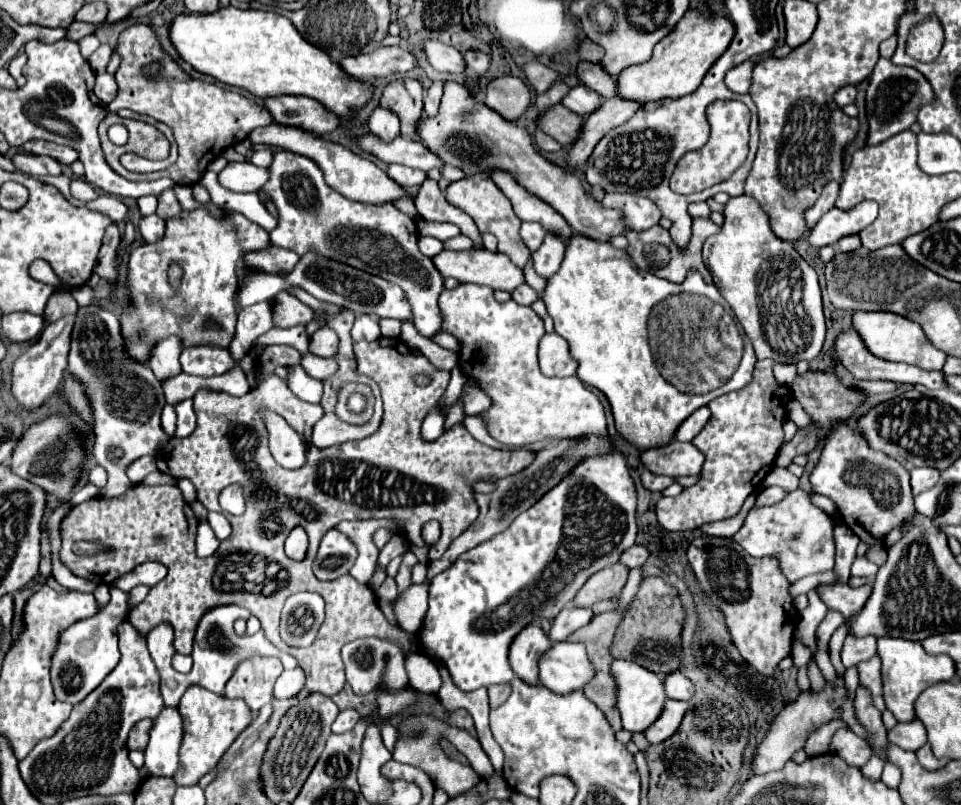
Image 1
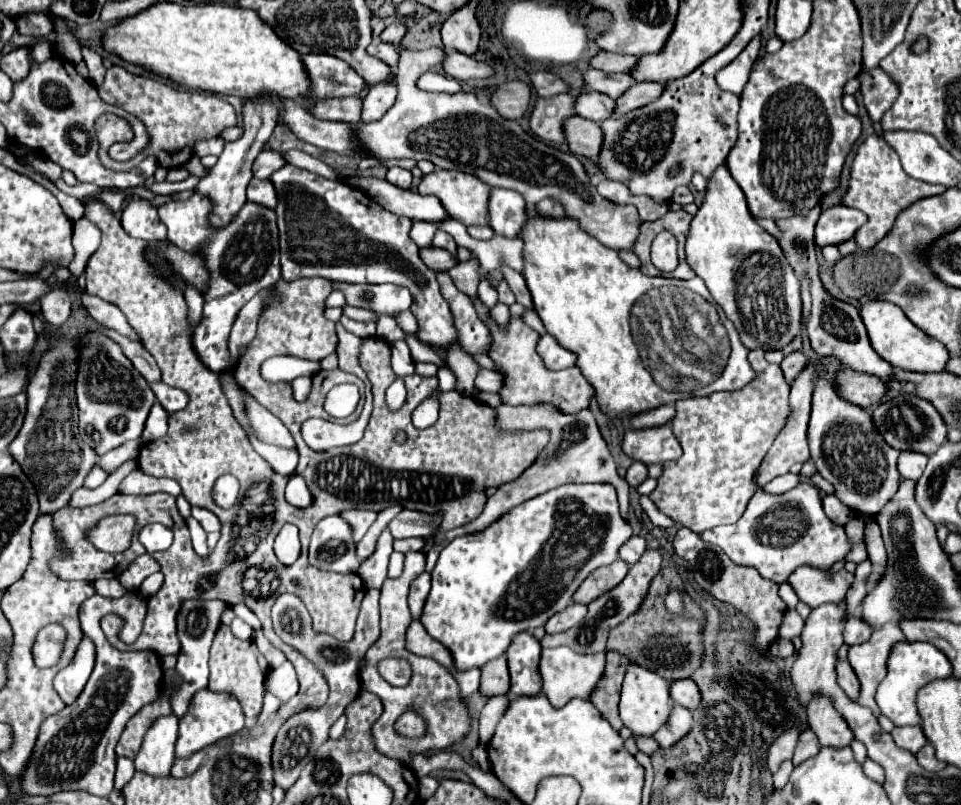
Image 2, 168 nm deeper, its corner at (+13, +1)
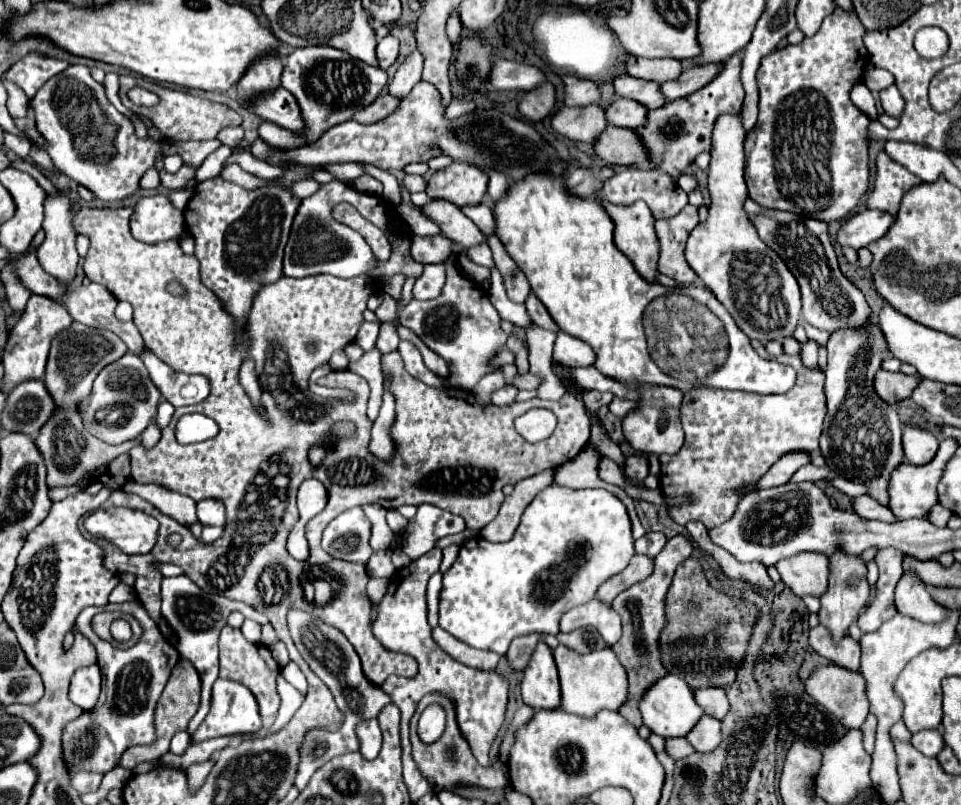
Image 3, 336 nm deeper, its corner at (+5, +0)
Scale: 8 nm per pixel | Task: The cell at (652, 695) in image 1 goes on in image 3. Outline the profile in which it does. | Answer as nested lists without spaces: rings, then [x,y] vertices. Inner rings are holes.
[[[667,674],[667,678],[661,678],[659,682],[655,682],[655,686],[647,690],[647,696],[641,698],[639,710],[643,714],[643,724],[663,738],[687,736],[693,730],[693,726],[701,720],[701,716],[705,714],[703,708],[695,702],[693,690],[687,686],[687,682],[675,674]]]

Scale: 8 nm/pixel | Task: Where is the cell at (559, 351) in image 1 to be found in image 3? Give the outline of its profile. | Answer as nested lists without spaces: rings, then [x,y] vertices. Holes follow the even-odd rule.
[[[559,332],[553,348],[553,360],[569,368],[581,368],[581,366],[595,364],[595,352],[587,342],[569,336],[565,332]]]

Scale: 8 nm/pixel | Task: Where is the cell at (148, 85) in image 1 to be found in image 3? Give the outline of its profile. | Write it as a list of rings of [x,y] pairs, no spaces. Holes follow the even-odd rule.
[[[121,76],[119,82],[121,82],[119,96],[121,96],[123,104],[129,110],[147,116],[161,130],[163,138],[167,138],[167,140],[207,140],[207,138],[215,138],[219,128],[239,126],[241,124],[241,116],[235,110],[231,110],[229,106],[225,106],[225,104],[215,104],[215,102],[197,98],[197,96],[187,94],[187,92],[177,92],[177,90],[171,90],[171,88],[161,88],[161,86],[149,82],[145,78],[141,78],[141,76]],[[135,86],[143,86],[147,90],[155,90],[161,96],[161,102],[157,106],[153,106],[153,108],[135,106],[131,100],[127,100],[127,92],[131,88],[135,88]]]

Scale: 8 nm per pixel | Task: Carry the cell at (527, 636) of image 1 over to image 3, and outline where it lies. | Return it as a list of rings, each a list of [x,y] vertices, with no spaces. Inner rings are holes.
[[[539,642],[521,680],[521,696],[533,710],[557,710],[561,708],[561,690],[553,650]]]

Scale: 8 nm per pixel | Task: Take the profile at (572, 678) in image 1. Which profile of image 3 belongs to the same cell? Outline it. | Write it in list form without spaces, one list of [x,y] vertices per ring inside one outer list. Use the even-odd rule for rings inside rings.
[[[557,646],[553,650],[559,680],[561,680],[561,700],[563,710],[569,714],[579,714],[585,718],[593,718],[599,710],[619,710],[629,698],[627,672],[615,652],[611,648],[593,650],[589,654],[579,654],[569,650],[567,646]]]

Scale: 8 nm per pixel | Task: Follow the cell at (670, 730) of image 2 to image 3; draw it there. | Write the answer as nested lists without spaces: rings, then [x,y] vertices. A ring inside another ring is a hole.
[[[703,716],[699,720],[699,726],[695,726],[695,730],[691,730],[691,734],[687,734],[687,740],[699,752],[711,752],[711,750],[715,750],[723,742],[721,720],[713,718],[713,716]]]

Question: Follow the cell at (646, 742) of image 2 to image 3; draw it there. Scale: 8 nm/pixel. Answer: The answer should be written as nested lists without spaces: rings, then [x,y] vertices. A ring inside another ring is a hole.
[[[667,738],[667,754],[673,756],[675,760],[685,758],[693,752],[695,752],[695,748],[687,742],[687,738]]]

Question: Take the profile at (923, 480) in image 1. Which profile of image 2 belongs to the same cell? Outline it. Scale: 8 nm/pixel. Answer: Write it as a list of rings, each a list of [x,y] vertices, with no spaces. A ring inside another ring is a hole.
[[[901,453],[899,455],[897,469],[903,479],[917,481],[923,475],[925,467],[927,467],[927,457],[923,457],[921,453]]]

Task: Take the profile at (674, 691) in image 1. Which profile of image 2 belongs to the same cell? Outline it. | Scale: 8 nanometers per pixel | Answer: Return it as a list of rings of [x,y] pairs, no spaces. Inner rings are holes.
[[[677,679],[671,683],[671,699],[675,703],[679,703],[681,707],[687,709],[695,709],[695,705],[699,703],[699,689],[691,679]]]

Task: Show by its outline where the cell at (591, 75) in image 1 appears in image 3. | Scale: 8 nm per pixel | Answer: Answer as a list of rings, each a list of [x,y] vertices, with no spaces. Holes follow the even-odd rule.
[[[617,76],[613,80],[613,86],[615,86],[615,92],[621,98],[637,100],[643,106],[647,106],[649,110],[661,108],[667,102],[659,84],[649,82],[649,80],[639,80],[639,78],[633,78],[633,76]]]

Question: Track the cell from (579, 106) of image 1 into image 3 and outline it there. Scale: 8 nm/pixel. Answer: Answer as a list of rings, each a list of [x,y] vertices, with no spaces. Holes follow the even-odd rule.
[[[617,98],[607,110],[607,120],[613,126],[623,126],[623,128],[641,128],[647,122],[647,108],[635,100],[627,100],[627,98]]]

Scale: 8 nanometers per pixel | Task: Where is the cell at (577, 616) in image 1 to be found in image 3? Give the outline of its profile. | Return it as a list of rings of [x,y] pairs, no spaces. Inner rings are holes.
[[[593,598],[587,604],[575,606],[561,618],[561,632],[571,632],[581,626],[597,628],[609,646],[613,646],[621,636],[619,614],[615,614],[611,604],[605,604],[599,598]]]

